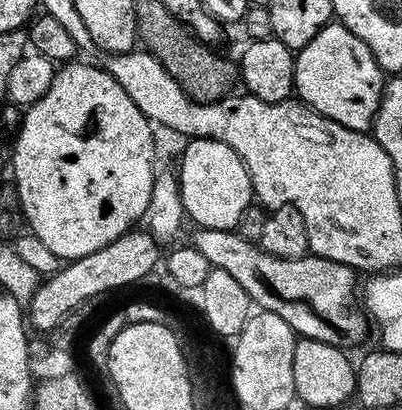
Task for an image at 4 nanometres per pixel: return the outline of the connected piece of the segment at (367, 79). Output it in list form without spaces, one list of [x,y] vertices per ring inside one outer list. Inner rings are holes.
[[[331,20],[316,32],[316,36],[312,36],[312,40],[308,40],[303,50],[297,51],[293,89],[305,105],[324,117],[349,130],[366,132],[373,127],[374,113],[382,102],[384,71],[360,36],[353,34],[341,22]]]

